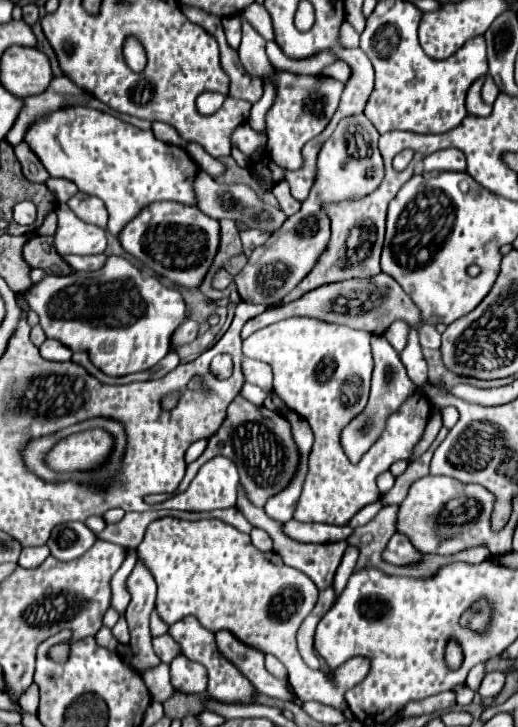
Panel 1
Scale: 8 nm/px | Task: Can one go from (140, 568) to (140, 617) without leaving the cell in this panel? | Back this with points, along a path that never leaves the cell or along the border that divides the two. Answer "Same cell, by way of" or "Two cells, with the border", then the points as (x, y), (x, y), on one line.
Same cell, by way of (150, 599), (141, 616)

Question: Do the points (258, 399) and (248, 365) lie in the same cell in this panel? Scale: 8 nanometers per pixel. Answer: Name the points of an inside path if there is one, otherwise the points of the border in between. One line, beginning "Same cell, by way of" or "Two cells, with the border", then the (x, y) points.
Two cells, with the border (246, 382), (251, 383), (255, 386), (259, 386), (259, 388), (262, 388), (263, 390), (265, 390), (265, 392), (269, 392)

